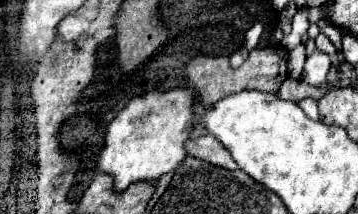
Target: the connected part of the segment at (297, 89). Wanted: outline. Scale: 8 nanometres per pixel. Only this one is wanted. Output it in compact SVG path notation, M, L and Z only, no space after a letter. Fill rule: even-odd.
M284 80L282 88L280 88L280 98L284 100L290 100L290 102L298 102L302 98L322 98L324 94L328 94L334 86L332 84L326 84L326 88L314 88L310 84L306 84L304 80Z

